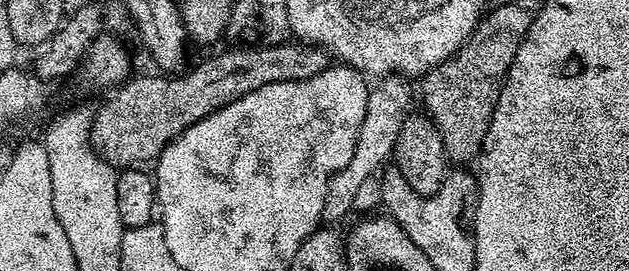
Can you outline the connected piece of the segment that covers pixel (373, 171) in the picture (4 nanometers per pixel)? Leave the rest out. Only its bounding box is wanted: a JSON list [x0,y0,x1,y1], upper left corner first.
[323,74,415,222]

